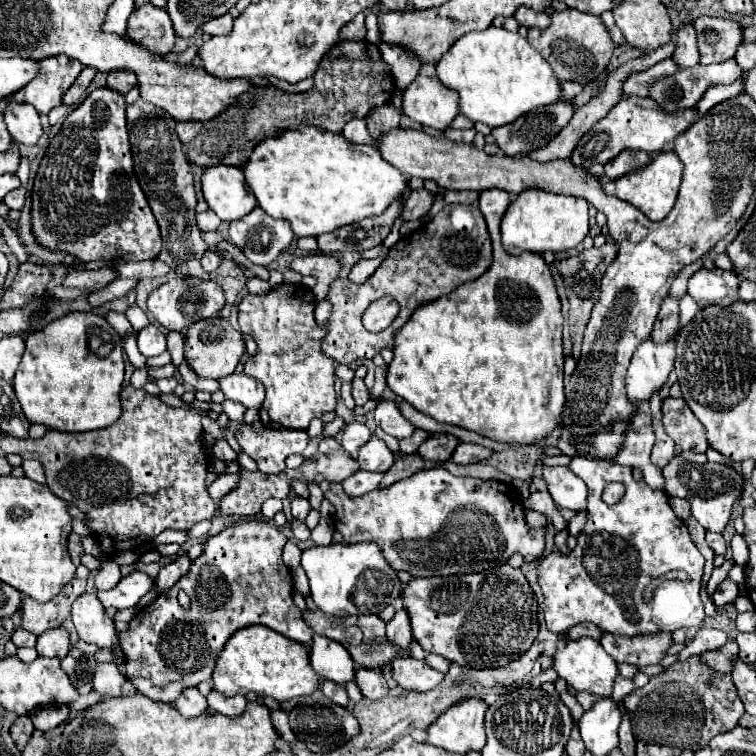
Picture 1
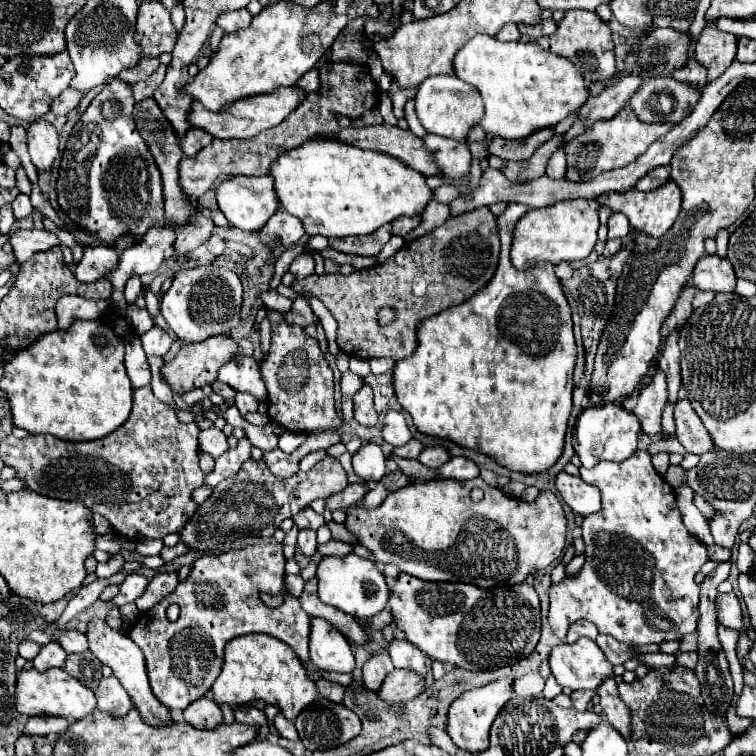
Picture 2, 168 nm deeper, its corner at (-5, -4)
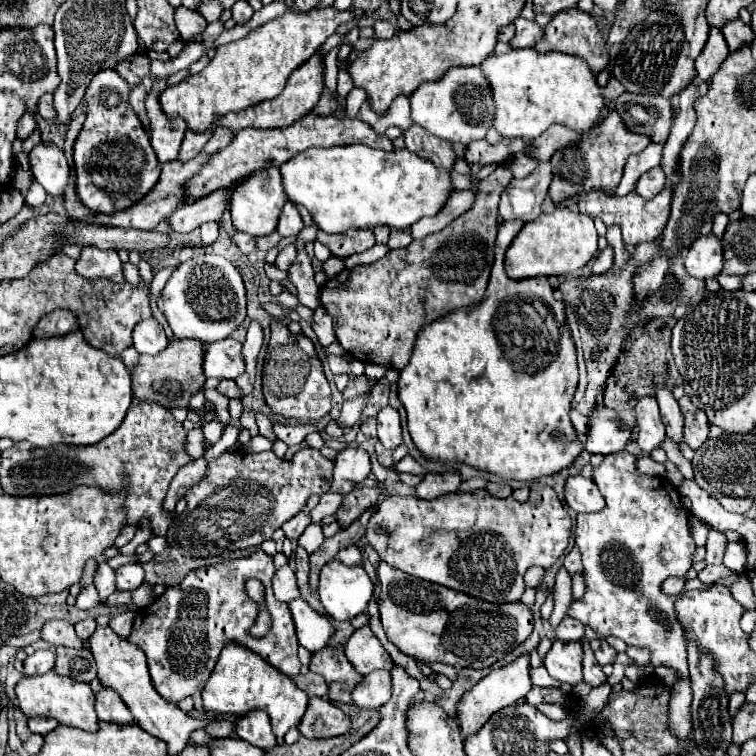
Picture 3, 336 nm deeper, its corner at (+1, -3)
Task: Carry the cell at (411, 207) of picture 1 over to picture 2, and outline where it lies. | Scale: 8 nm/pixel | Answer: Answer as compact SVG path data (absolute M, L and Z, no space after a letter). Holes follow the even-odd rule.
M401 216L399 220L393 220L391 226L393 226L393 234L395 236L407 236L415 226L419 224L419 220L407 220L407 216Z

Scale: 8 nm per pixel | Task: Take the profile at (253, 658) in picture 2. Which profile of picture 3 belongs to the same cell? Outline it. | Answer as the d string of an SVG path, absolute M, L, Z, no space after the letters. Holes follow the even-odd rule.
M227 643L221 651L221 657L203 689L203 709L217 711L217 713L233 713L243 715L251 709L263 709L271 717L273 733L277 739L283 739L283 735L295 727L301 719L301 715L307 709L309 695L301 691L291 677L281 675L275 667L269 667L265 659L259 655L253 655L249 647L241 647L239 643Z

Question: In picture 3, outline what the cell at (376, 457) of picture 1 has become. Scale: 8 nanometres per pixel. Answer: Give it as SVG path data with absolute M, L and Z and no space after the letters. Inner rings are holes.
M347 447L335 459L331 491L349 493L355 483L361 483L371 473L371 459L363 447Z

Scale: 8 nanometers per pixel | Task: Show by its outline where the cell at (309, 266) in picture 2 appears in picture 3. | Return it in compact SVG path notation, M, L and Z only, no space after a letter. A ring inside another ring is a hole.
M287 245L283 251L279 251L277 261L275 261L277 269L281 269L281 271L289 271L289 267L291 267L293 261L295 261L295 255L297 255L295 245Z

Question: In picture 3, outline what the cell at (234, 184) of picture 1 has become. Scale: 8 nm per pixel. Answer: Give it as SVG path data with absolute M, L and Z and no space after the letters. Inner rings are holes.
M269 167L269 171L257 171L249 175L245 181L237 183L237 187L229 195L229 211L233 217L235 229L249 233L253 237L263 237L263 235L273 233L285 201L287 199L285 199L285 191L281 185L279 167Z

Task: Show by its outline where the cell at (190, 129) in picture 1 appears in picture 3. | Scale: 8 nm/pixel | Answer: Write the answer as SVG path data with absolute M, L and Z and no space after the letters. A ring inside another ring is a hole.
M209 127L209 131L187 131L181 151L179 151L179 161L189 161L193 157L197 157L201 153L201 149L205 147L205 143L211 139L213 129Z

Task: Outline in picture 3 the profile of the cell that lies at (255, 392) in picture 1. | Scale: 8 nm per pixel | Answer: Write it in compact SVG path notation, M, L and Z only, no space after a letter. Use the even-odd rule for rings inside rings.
M233 339L207 343L203 371L207 377L215 377L215 379L241 377L245 373L245 357L241 353L241 343Z

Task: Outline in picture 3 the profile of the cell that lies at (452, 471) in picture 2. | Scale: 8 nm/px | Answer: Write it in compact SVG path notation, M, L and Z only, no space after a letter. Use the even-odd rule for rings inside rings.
M445 471L445 473L427 473L423 481L417 485L415 495L421 499L435 499L439 495L447 495L451 491L457 491L461 485L461 473L459 471Z

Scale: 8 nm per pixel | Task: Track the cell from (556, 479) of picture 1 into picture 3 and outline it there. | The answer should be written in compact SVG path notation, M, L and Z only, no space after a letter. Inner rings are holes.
M571 475L565 481L565 503L575 513L593 513L605 507L605 499L591 479Z

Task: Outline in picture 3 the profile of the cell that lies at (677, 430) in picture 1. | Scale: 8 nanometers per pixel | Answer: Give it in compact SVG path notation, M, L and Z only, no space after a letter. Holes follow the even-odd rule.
M687 395L679 399L679 407L681 407L681 413L685 417L683 439L691 449L699 449L707 441L707 433L709 433L707 417L705 417L703 411L693 407L693 403L691 403L691 399Z

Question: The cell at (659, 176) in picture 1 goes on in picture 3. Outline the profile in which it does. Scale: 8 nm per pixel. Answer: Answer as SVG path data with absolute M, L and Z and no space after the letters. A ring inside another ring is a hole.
M665 187L659 195L655 195L649 201L641 199L635 191L625 195L625 197L617 197L617 195L613 197L613 195L607 195L603 191L591 191L591 193L585 193L581 203L577 203L577 209L585 215L599 217L607 227L609 225L619 225L621 231L623 231L625 245L637 245L637 243L653 241L665 229L667 219L669 219L669 209L671 209L671 189Z

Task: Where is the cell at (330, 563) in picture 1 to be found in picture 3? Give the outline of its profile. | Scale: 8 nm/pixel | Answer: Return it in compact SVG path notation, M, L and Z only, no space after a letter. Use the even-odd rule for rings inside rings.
M329 561L319 573L319 599L331 619L351 621L361 615L371 597L373 581L361 565Z

